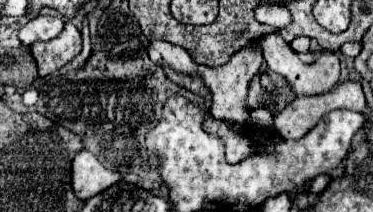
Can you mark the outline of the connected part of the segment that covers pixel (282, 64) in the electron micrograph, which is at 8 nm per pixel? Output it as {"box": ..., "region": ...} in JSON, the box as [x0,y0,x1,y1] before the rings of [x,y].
{"box":[261,34,339,96],"region":[[[269,34],[261,40],[261,50],[267,62],[267,68],[271,72],[279,72],[281,76],[287,78],[287,82],[291,84],[291,88],[297,92],[297,96],[303,94],[323,94],[329,92],[337,80],[339,80],[339,56],[335,52],[323,52],[319,54],[319,58],[313,64],[303,64],[297,54],[293,52],[293,48],[281,38],[281,34]]]}

